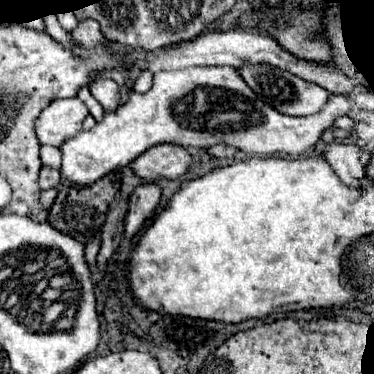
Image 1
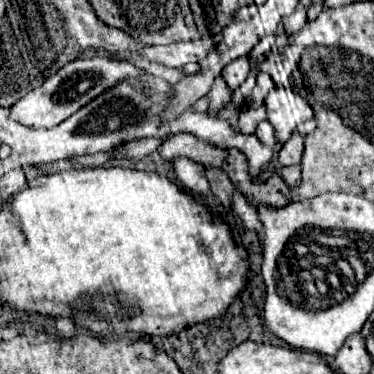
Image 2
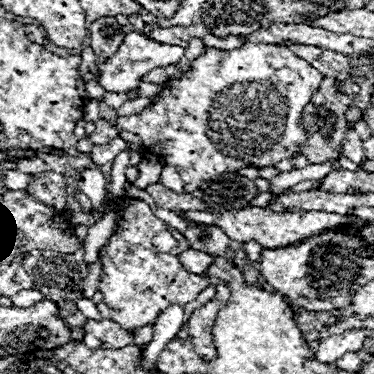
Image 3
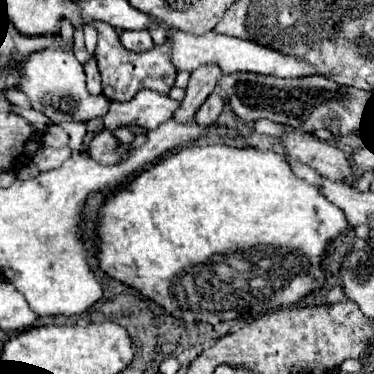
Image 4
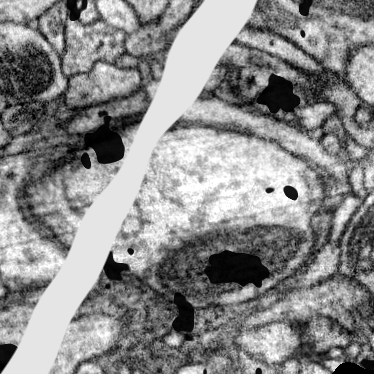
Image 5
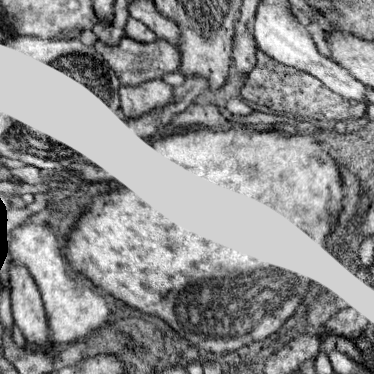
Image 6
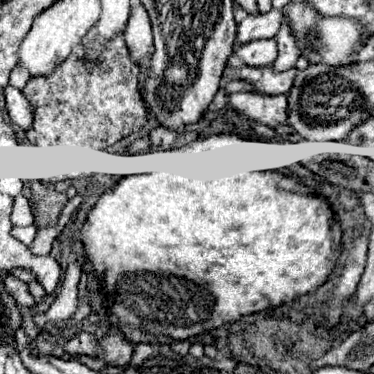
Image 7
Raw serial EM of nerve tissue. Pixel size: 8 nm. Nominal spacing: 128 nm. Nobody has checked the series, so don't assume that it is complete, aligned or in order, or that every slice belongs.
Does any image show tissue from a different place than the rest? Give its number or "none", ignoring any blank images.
3

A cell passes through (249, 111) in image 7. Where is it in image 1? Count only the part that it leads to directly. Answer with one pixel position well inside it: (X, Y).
(162, 162)

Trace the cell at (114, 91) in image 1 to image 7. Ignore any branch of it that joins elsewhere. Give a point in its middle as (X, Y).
(259, 53)

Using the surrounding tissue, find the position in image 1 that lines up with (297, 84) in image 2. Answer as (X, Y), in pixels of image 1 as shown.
(38, 102)

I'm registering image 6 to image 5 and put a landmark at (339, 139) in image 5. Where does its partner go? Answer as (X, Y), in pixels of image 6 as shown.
(365, 123)

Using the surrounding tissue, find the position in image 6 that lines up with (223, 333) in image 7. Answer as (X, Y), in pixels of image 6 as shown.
(172, 336)

